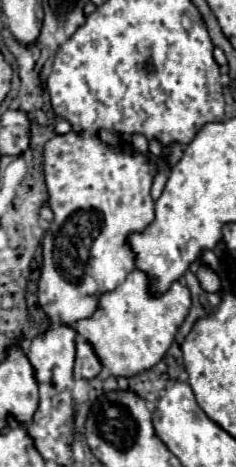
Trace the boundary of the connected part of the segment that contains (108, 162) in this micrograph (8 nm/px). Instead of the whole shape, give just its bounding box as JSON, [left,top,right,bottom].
[38,132,160,326]

